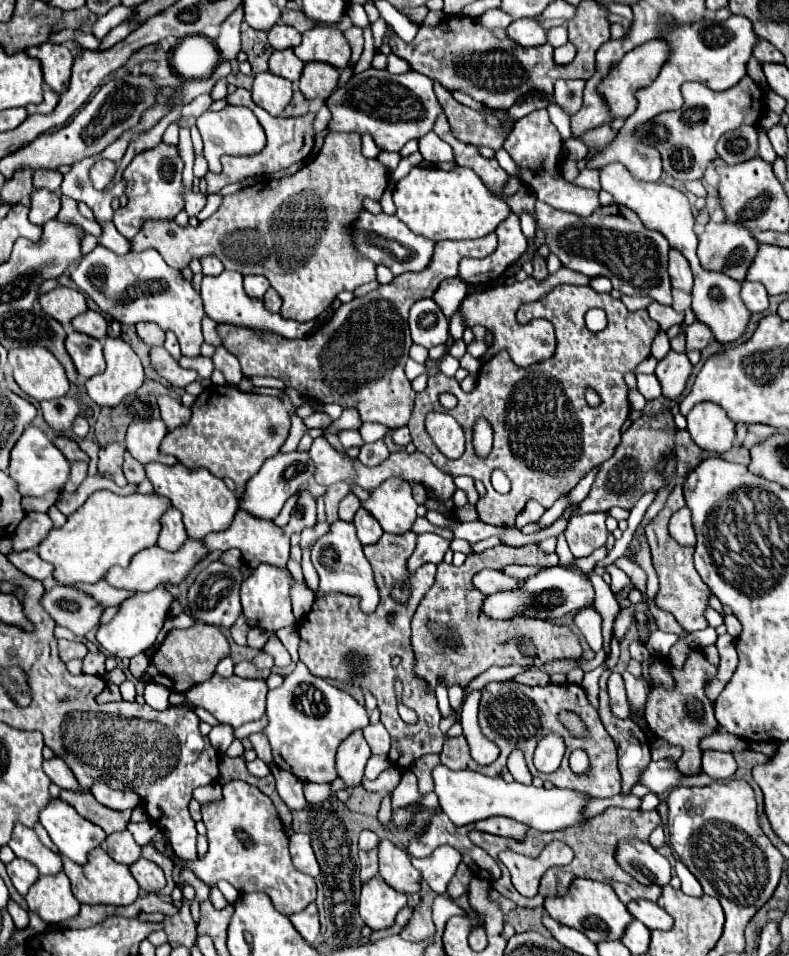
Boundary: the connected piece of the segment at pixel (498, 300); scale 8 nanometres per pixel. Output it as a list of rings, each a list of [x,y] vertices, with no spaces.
[[[562,267],[558,273],[550,275],[544,283],[538,283],[534,281],[532,277],[528,277],[526,281],[518,283],[514,281],[512,285],[508,283],[500,283],[496,287],[490,287],[490,289],[484,289],[484,291],[474,291],[470,295],[466,295],[466,299],[462,301],[460,305],[460,315],[462,315],[462,321],[468,329],[472,329],[474,325],[482,325],[486,327],[494,341],[492,341],[492,357],[498,355],[498,351],[508,351],[510,353],[510,359],[518,365],[518,367],[528,367],[528,365],[534,365],[534,363],[540,363],[544,359],[548,359],[554,349],[556,349],[556,339],[554,339],[554,327],[550,321],[544,318],[536,318],[531,320],[525,325],[521,325],[516,321],[516,311],[522,303],[530,303],[530,301],[536,301],[540,299],[542,295],[546,295],[548,289],[556,287],[556,285],[562,285],[562,283],[572,283],[572,285],[588,285],[590,283],[590,277],[582,275],[582,273],[574,273],[572,269],[566,269]]]

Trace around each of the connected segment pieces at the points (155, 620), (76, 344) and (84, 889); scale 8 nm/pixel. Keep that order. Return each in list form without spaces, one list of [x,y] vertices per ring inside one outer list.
[[[164,587],[152,589],[148,593],[138,593],[138,595],[130,597],[130,599],[126,599],[120,605],[118,615],[110,623],[98,627],[96,639],[98,639],[100,647],[106,653],[110,653],[110,655],[114,655],[118,659],[124,659],[124,657],[132,659],[134,655],[152,649],[152,645],[156,641],[156,635],[158,635],[158,631],[162,629],[162,625],[166,621],[170,603],[172,603],[172,597],[170,597],[170,593]]]
[[[70,331],[64,341],[64,347],[66,347],[80,377],[88,379],[106,369],[106,363],[102,357],[102,345],[98,339],[90,337],[86,333]]]
[[[100,847],[90,851],[90,859],[88,859],[86,865],[78,865],[70,859],[66,859],[62,863],[64,863],[64,873],[68,875],[68,879],[72,883],[72,893],[80,903],[88,903],[88,905],[98,905],[98,903],[130,905],[138,897],[138,883],[132,877],[132,873],[128,871],[128,867],[110,859]]]

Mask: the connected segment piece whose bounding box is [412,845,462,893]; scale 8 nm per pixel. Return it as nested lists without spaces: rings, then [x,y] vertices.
[[[440,845],[438,849],[434,849],[434,853],[430,853],[430,857],[424,859],[412,857],[412,865],[422,873],[424,881],[436,893],[446,893],[446,885],[454,877],[460,861],[460,853],[450,845]]]

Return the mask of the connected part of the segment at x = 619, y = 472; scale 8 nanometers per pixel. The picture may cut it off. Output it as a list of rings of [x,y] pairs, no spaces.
[[[662,411],[656,417],[644,417],[642,415],[622,435],[614,455],[608,461],[602,463],[588,497],[578,505],[576,513],[578,515],[594,513],[594,511],[608,513],[610,507],[622,507],[622,509],[630,511],[646,491],[660,489],[664,485],[664,477],[656,475],[654,467],[656,467],[656,463],[658,463],[658,459],[662,455],[666,455],[666,459],[670,459],[672,457],[672,449],[674,449],[674,457],[676,457],[676,463],[678,463],[676,469],[678,469],[678,477],[680,479],[684,479],[692,469],[696,469],[696,465],[700,461],[704,461],[710,455],[714,455],[714,453],[698,449],[688,431],[676,431],[670,411]]]

